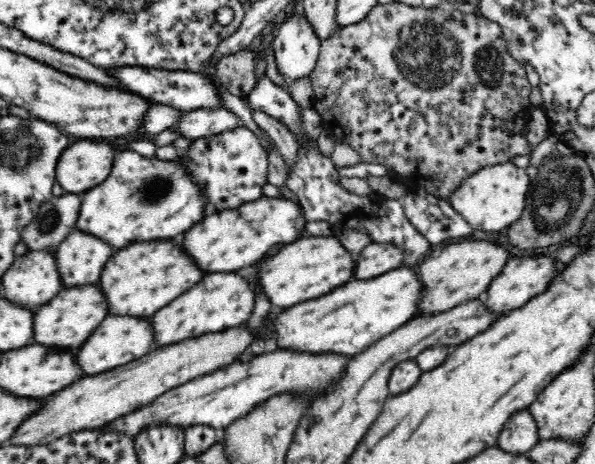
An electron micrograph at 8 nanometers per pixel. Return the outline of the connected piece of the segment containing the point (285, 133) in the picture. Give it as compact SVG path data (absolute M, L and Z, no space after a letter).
M253 110L253 119L257 122L257 125L261 129L265 130L273 142L275 142L275 148L283 156L286 165L293 167L295 161L297 161L297 142L295 142L295 136L291 133L290 129L281 123L278 119L271 117L265 112L259 110Z

